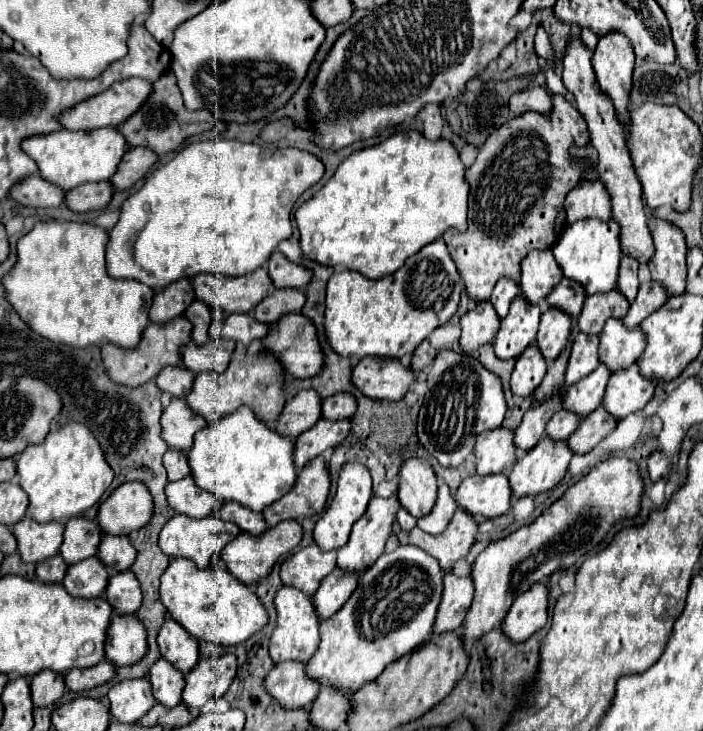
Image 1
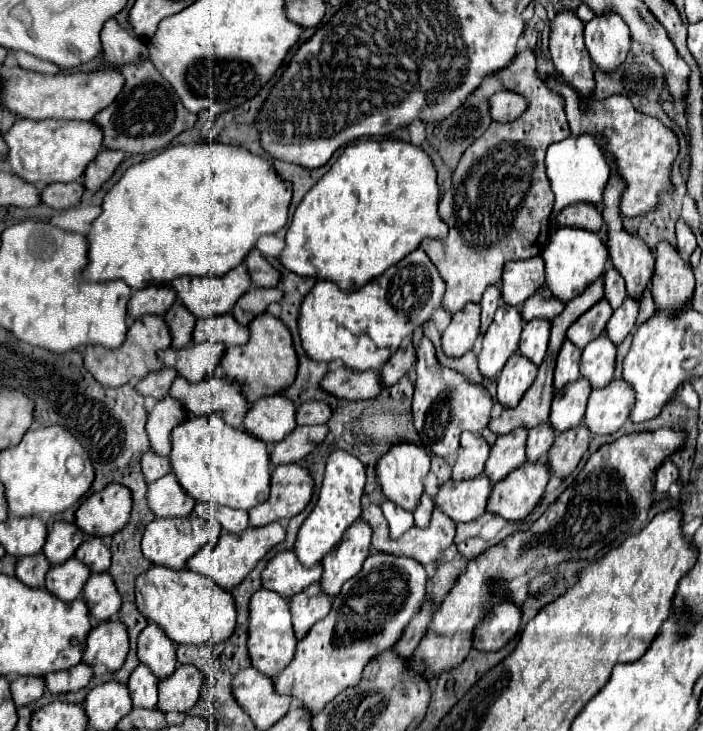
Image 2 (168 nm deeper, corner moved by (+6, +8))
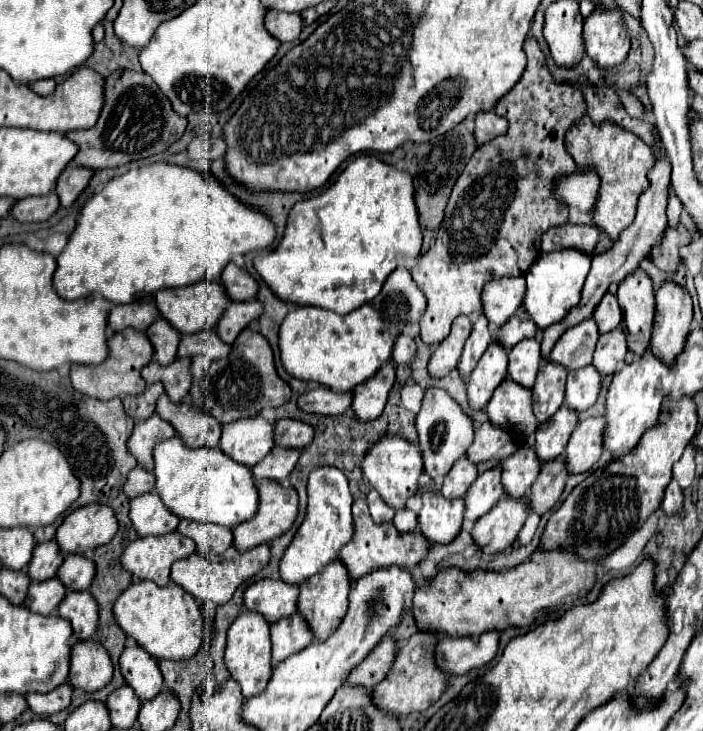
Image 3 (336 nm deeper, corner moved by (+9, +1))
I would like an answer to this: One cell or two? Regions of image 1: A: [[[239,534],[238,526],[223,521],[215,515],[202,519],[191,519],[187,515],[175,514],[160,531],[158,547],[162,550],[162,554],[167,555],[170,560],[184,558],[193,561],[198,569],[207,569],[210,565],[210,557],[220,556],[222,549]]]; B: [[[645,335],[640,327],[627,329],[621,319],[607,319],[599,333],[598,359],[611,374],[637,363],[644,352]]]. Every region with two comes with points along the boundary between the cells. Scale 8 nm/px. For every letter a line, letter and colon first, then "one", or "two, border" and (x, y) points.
A: one
B: one

